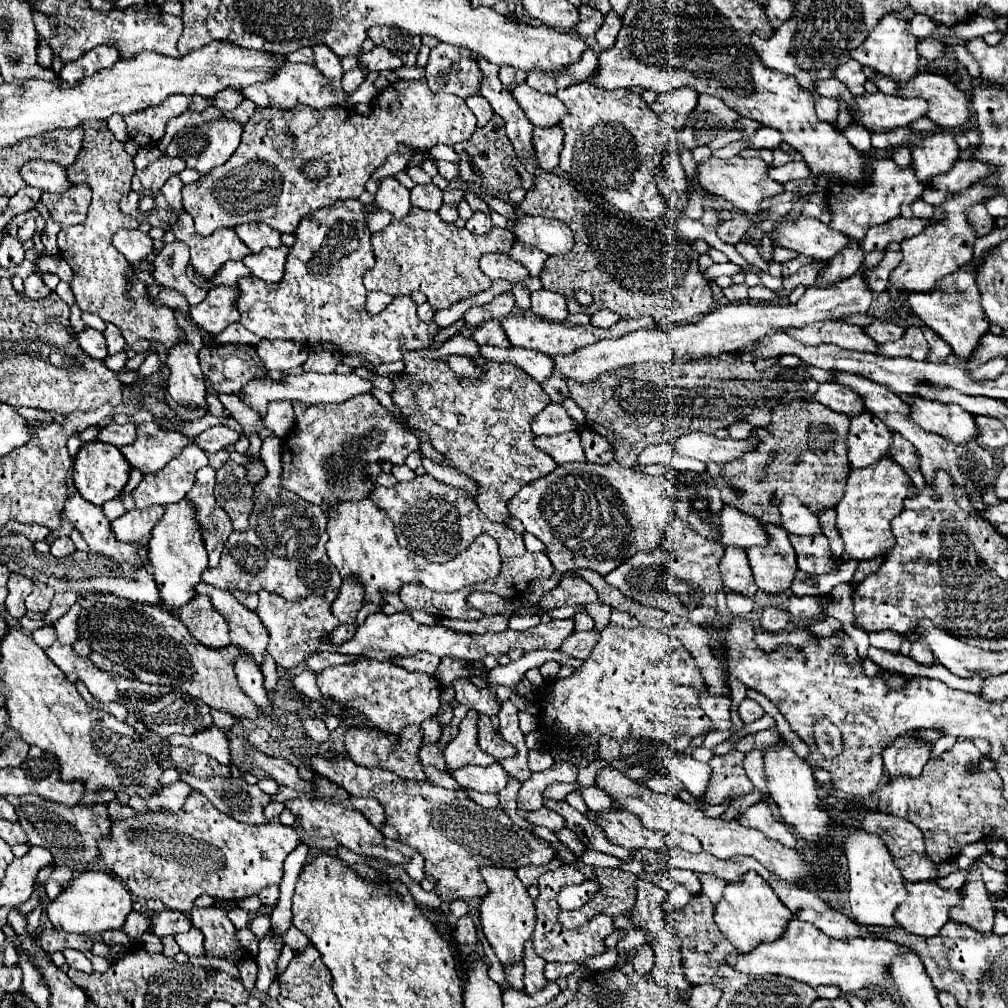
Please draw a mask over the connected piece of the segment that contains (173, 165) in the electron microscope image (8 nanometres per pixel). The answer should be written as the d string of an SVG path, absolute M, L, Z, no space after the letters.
M162 154L148 168L136 170L136 174L132 178L132 190L152 190L152 192L156 192L156 190L162 188L162 184L172 174L180 174L184 168L186 168L186 164L182 162L182 158L170 158L170 156Z

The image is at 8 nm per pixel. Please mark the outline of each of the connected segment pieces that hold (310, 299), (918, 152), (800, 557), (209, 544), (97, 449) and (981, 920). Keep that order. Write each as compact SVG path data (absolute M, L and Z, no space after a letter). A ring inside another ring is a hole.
M342 200L332 206L322 206L314 214L302 218L296 230L296 242L290 248L286 260L284 278L276 284L262 282L254 276L244 276L238 280L240 296L238 296L238 312L242 316L242 326L260 338L268 340L294 340L304 346L324 346L330 350L338 350L342 354L364 354L372 352L382 362L396 362L402 358L402 346L406 350L430 348L434 336L440 326L436 322L422 322L416 314L416 302L410 296L394 298L386 310L378 316L370 316L364 310L366 288L362 286L362 278L370 266L374 266L374 252L370 244L370 230L366 226L364 206L358 200Z
M932 134L926 138L914 138L908 142L912 152L912 166L922 182L942 174L954 166L960 148L952 134Z
M790 534L790 542L796 550L798 570L802 570L810 576L820 576L820 574L834 572L840 564L840 562L830 558L828 538L824 534L816 534L816 536Z
M212 466L200 468L192 490L186 494L186 498L190 498L190 502L196 508L198 522L202 526L202 536L208 550L208 564L212 568L218 566L222 546L226 538L232 534L232 524L214 498L214 474L216 472Z
M98 440L86 442L74 460L74 486L84 500L88 500L90 504L102 506L104 502L120 496L120 492L124 490L124 486L130 478L130 470L132 470L130 464L124 460L124 456L118 448L102 444Z
M976 866L968 868L966 882L962 888L962 902L950 908L950 918L956 922L964 922L970 928L988 934L994 924L994 906L990 902L988 890L982 882L982 876Z

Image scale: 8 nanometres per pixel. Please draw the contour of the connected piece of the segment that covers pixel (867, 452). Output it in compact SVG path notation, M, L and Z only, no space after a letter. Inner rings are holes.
M860 414L852 418L848 432L848 460L852 468L866 468L878 458L888 456L892 444L892 432L872 414Z

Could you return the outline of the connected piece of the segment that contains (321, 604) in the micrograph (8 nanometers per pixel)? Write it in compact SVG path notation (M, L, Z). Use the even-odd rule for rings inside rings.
M258 592L258 596L260 596L260 604L256 608L256 614L260 616L262 624L270 634L268 652L274 658L274 662L282 668L296 668L306 658L310 658L310 654L318 652L322 640L328 638L334 632L334 628L340 624L332 616L330 604L324 600L324 596L302 598L302 602L290 602L270 592Z

